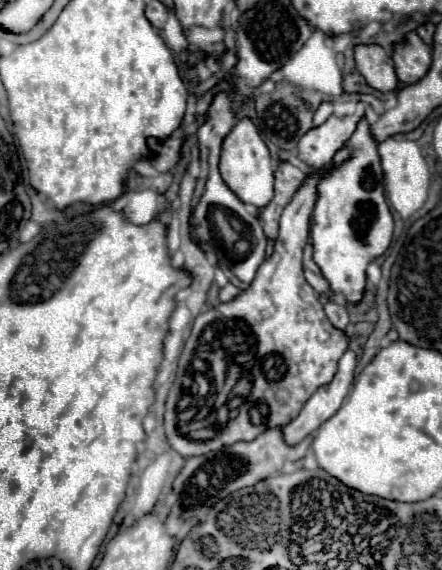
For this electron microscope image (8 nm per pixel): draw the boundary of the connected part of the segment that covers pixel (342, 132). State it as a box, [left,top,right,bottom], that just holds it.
[298,106,364,168]

